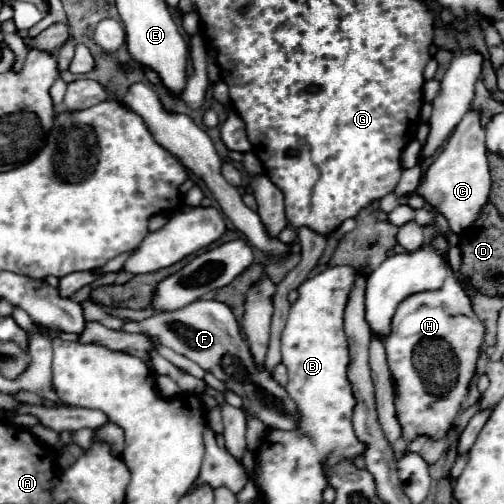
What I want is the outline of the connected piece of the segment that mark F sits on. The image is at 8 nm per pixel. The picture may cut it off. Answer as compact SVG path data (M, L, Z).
M197 300L173 312L157 312L139 322L123 322L121 330L129 334L155 336L161 344L169 346L177 354L185 354L203 370L211 372L215 378L225 382L229 390L241 396L249 414L259 418L263 424L281 430L289 430L293 428L293 424L297 424L297 406L293 404L293 400L289 400L285 388L279 386L263 366L255 364L247 342L241 338L239 324L227 304L217 300Z

